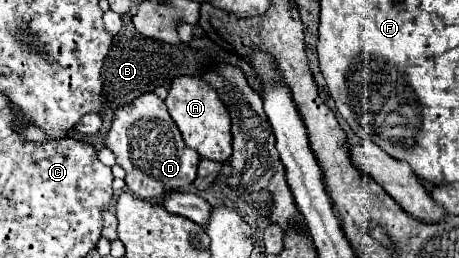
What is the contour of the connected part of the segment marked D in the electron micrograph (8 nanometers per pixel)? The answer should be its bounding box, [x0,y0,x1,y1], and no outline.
[106,92,200,200]

